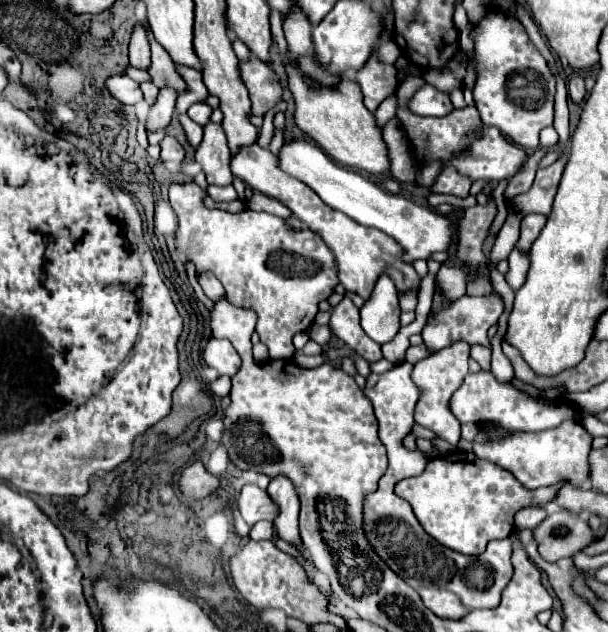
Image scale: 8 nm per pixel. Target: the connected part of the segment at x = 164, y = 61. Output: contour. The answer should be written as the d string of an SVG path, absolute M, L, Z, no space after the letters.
M147 18L141 20L141 24L145 24L145 30L149 30L149 44L151 44L151 68L149 68L149 74L153 76L153 84L157 88L163 88L163 86L173 86L179 94L185 92L185 82L181 80L181 76L177 74L173 62L171 62L171 56L165 52L165 48L155 40L151 28L149 28L149 22Z

